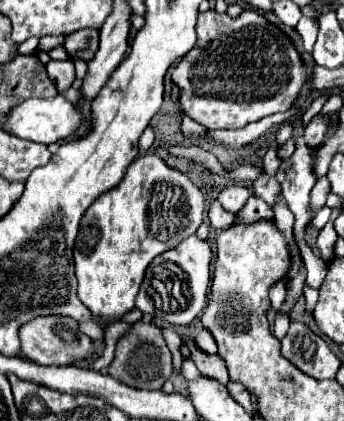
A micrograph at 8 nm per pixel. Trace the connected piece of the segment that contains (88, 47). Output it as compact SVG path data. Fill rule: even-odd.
M84 28L80 32L72 32L64 40L64 50L68 58L74 60L92 60L94 52L98 50L98 28Z

